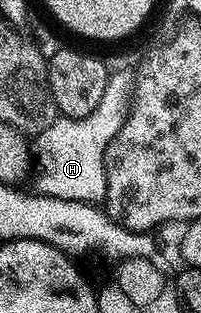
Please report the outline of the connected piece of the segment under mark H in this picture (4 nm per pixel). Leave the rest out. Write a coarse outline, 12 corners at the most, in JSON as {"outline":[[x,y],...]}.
{"outline":[[60,116],[32,144],[37,194],[91,204],[114,138],[74,138]]}

